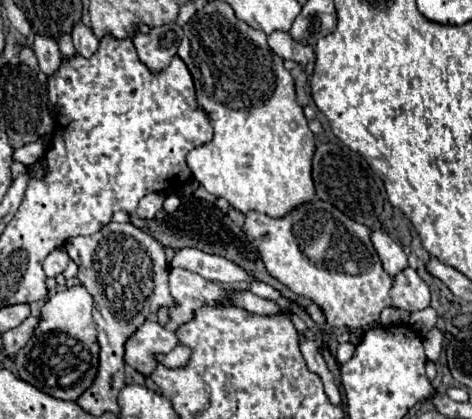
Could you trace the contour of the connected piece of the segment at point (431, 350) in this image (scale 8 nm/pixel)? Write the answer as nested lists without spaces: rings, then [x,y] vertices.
[[[433,328],[424,338],[424,350],[427,354],[427,360],[435,362],[443,350],[444,335],[439,332],[439,329]]]

